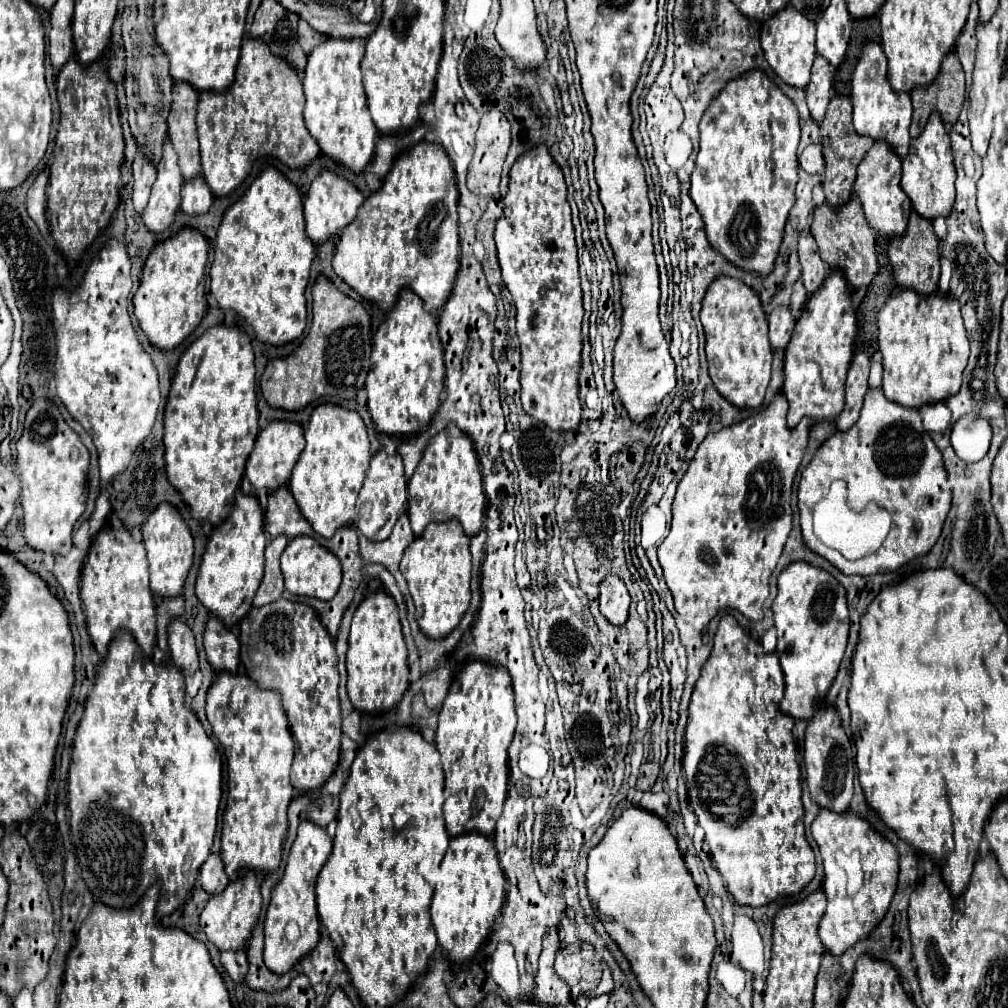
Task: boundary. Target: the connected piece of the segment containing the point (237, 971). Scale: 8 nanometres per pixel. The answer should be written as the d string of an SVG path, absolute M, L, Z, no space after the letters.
M245 949L223 951L221 953L221 965L235 983L241 983L245 979L245 973L247 973L247 953L245 953Z

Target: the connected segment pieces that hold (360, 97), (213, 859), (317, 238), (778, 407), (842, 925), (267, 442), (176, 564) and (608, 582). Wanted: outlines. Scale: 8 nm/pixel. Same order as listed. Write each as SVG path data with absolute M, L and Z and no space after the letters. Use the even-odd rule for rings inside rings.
M327 37L323 43L313 47L307 57L303 91L305 91L305 125L319 143L321 151L335 161L343 163L355 173L361 173L373 159L375 141L379 137L377 125L367 109L367 99L361 83L361 57L365 51L363 39Z
M209 855L199 871L199 883L207 893L221 893L229 883L225 875L225 865L219 855Z
M323 169L311 183L307 197L305 197L305 223L307 223L307 235L313 243L323 243L335 233L341 233L349 221L355 219L359 205L365 201L361 191L343 175L337 175L329 169Z
M777 393L773 397L773 401L763 409L759 411L757 415L751 415L739 423L733 423L717 433L709 433L703 443L699 445L695 457L691 459L683 479L679 481L677 485L677 493L675 493L675 499L673 499L673 521L671 521L671 531L667 535L667 539L661 543L659 547L659 563L663 567L663 577L665 577L665 583L669 587L669 591L673 593L673 599L675 599L675 609L677 613L685 619L687 625L691 625L695 631L703 631L707 627L707 623L715 617L717 611L721 609L737 609L741 611L747 619L751 621L761 621L763 619L763 601L765 597L769 595L769 575L773 573L775 565L777 565L777 559L783 551L783 545L787 541L787 535L791 531L791 485L793 485L793 477L795 477L795 471L803 459L803 451L807 447L807 435L809 435L809 425L811 425L811 419L803 417L799 421L799 425L795 429L789 429L787 423L785 423L785 415L787 415L787 401L785 401L785 395L783 393Z
M819 809L819 813L811 823L811 833L819 845L825 867L823 891L827 895L827 911L825 917L821 917L819 921L819 937L827 951L843 953L859 939L865 939L871 933L871 929L877 927L885 917L897 887L899 853L887 837L875 831L867 823L867 819L863 819L853 811L835 813L831 809ZM839 853L843 855L859 853L857 875L861 873L863 875L861 879L853 877L855 871L847 871L841 863L837 863Z
M271 421L265 429L259 431L257 439L255 439L255 447L247 459L247 467L245 467L245 477L251 481L251 485L255 489L267 489L273 491L281 485L285 485L291 477L293 465L299 459L299 453L305 447L305 439L303 439L303 429L299 423L293 421Z
M161 503L141 527L143 543L149 559L149 575L151 575L151 591L163 597L175 597L181 593L187 573L193 563L193 537L189 533L183 517L173 509L173 505Z
M607 577L601 583L601 595L599 605L601 613L613 627L621 627L629 619L629 593L625 585L619 581L619 577Z

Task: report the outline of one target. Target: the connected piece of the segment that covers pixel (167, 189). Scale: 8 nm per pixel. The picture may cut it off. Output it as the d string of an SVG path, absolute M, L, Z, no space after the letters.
M165 137L163 153L157 165L157 181L151 189L149 203L141 213L147 229L157 233L157 231L165 231L173 223L175 211L179 209L179 201L181 201L179 197L181 181L183 175L177 165L177 153L173 151L171 139Z

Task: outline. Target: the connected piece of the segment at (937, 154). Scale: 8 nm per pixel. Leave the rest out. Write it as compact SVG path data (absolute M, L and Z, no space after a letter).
M935 111L929 115L929 121L919 137L911 139L909 153L903 157L903 173L901 173L901 189L913 201L913 209L921 213L925 219L945 217L953 205L955 197L955 167L951 155L951 143L947 127L941 115Z

